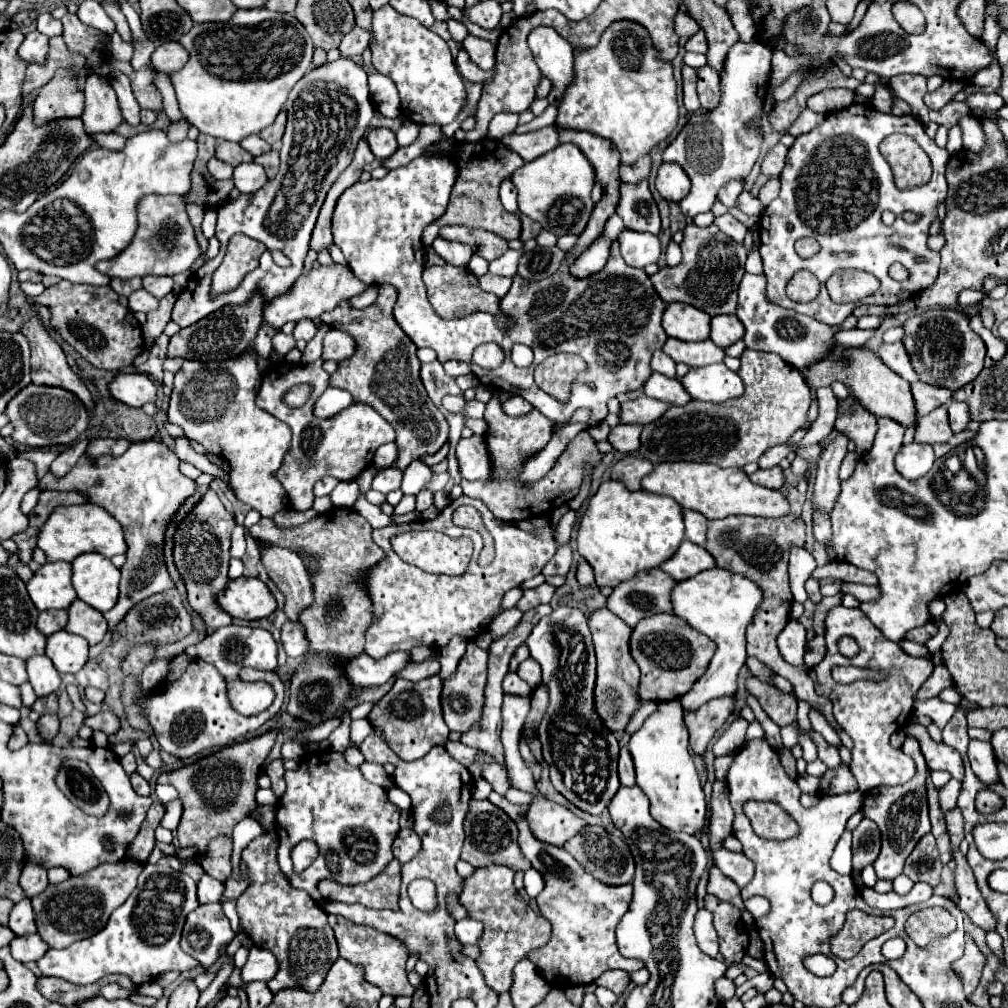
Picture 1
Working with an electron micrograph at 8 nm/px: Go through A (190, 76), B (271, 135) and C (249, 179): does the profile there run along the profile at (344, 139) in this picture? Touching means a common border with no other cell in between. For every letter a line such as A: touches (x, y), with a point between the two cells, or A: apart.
A: touches (294, 86)
B: touches (285, 124)
C: touches (256, 190)

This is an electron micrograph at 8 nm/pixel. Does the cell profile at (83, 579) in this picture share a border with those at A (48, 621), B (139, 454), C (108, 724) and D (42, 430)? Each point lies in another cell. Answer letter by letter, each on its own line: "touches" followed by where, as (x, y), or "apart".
A: apart
B: touches (118, 592)
C: apart
D: apart

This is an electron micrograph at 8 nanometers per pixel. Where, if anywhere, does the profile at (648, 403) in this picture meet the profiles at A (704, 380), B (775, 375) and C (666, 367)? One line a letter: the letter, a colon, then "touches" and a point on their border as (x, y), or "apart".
A: apart
B: touches (659, 417)
C: apart

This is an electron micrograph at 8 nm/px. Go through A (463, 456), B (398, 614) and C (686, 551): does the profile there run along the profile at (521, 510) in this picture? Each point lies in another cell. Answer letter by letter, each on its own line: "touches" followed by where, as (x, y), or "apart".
A: touches (492, 465)
B: touches (488, 509)
C: apart

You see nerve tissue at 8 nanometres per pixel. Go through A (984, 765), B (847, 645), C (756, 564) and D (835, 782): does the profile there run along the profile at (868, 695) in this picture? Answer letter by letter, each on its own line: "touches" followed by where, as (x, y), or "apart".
A: apart
B: touches (856, 643)
C: touches (826, 697)
D: touches (854, 776)

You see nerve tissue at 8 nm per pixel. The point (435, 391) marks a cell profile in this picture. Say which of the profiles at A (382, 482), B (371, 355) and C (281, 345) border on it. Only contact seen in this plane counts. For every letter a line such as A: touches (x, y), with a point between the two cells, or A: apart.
A: apart
B: touches (426, 390)
C: apart

